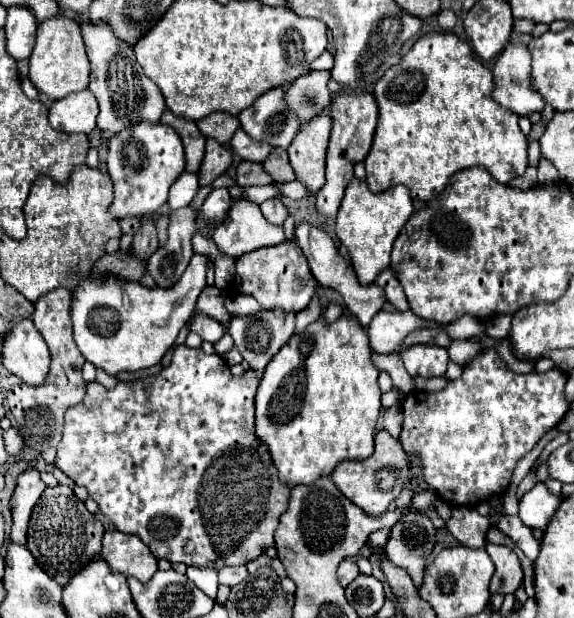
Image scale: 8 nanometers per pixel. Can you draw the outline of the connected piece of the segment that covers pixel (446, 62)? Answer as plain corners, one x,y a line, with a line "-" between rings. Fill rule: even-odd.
430,32
418,38
412,50
402,56
396,66
388,68
374,86
374,96
378,100
378,126
372,148
364,160
370,190
384,192
386,188
404,184
410,188
412,198
428,202
444,190
454,172
464,168
484,166
502,184
522,176
528,168
528,140
520,132
518,114
496,104
492,100
492,90
492,72
458,36
452,32

